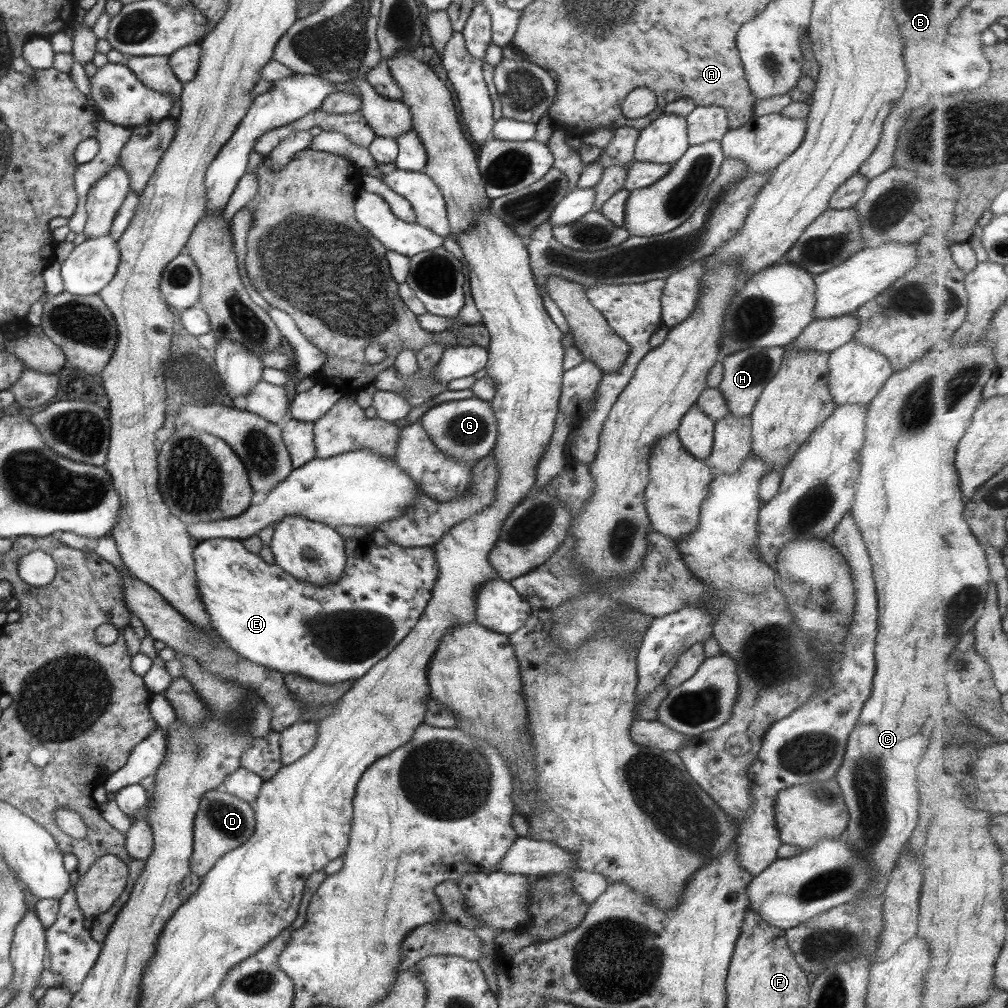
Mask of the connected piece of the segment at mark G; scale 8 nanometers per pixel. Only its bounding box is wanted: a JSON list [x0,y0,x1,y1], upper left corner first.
[419,398,497,465]

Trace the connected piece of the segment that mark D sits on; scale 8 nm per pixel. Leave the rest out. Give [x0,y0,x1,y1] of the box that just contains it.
[189,789,254,879]

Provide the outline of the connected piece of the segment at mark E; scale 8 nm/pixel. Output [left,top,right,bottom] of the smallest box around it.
[192,538,438,685]

